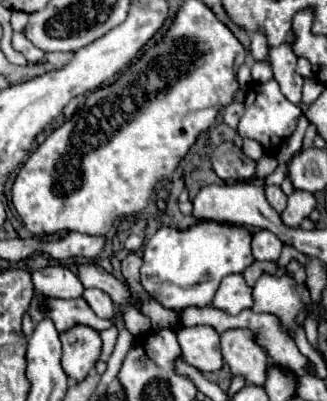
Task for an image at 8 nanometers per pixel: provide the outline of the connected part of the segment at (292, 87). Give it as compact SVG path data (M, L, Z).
M282 44L278 48L270 50L270 66L274 72L274 80L280 84L282 94L294 102L300 104L302 98L302 76L296 72L296 54L292 52L290 44Z

